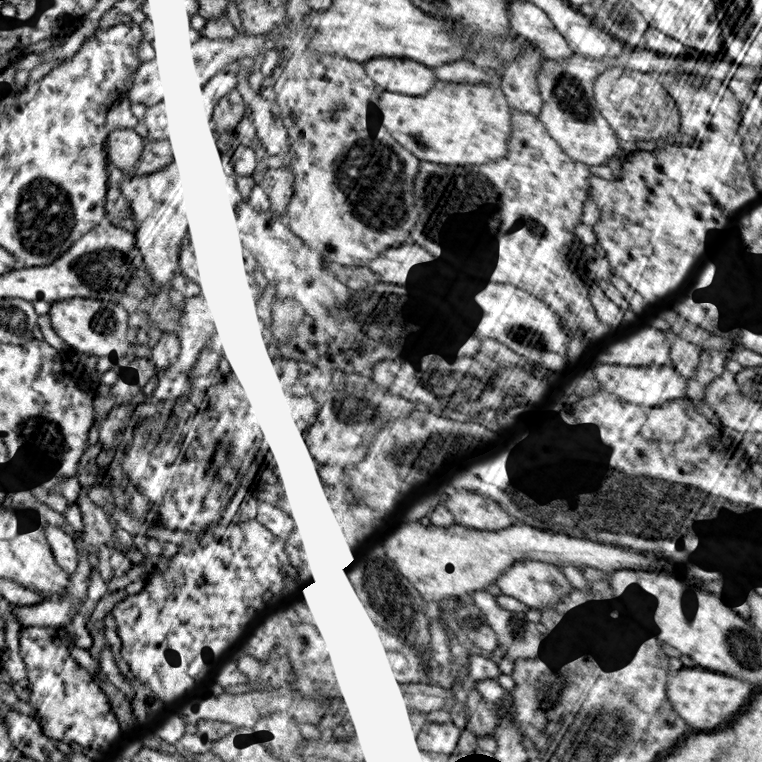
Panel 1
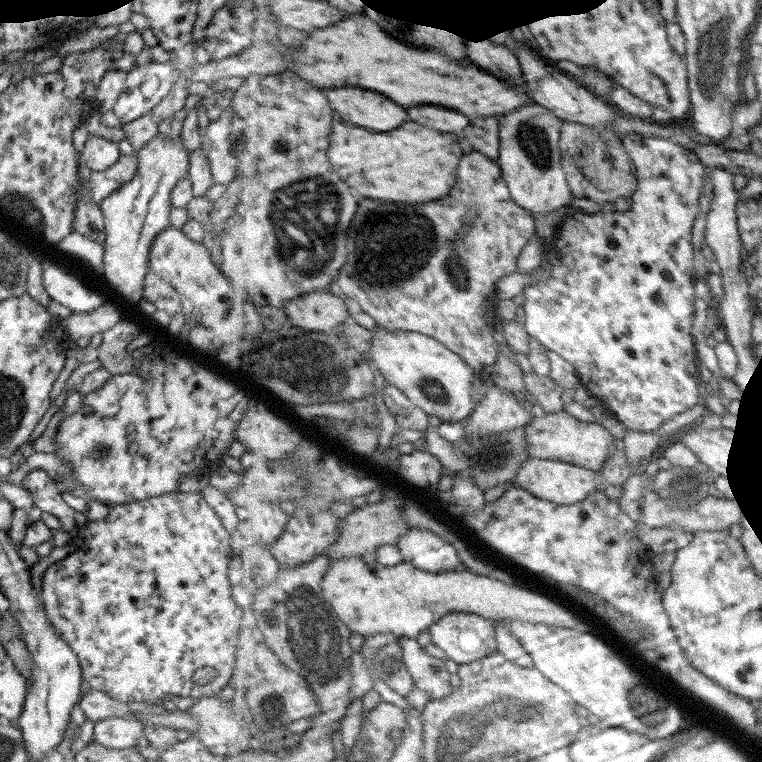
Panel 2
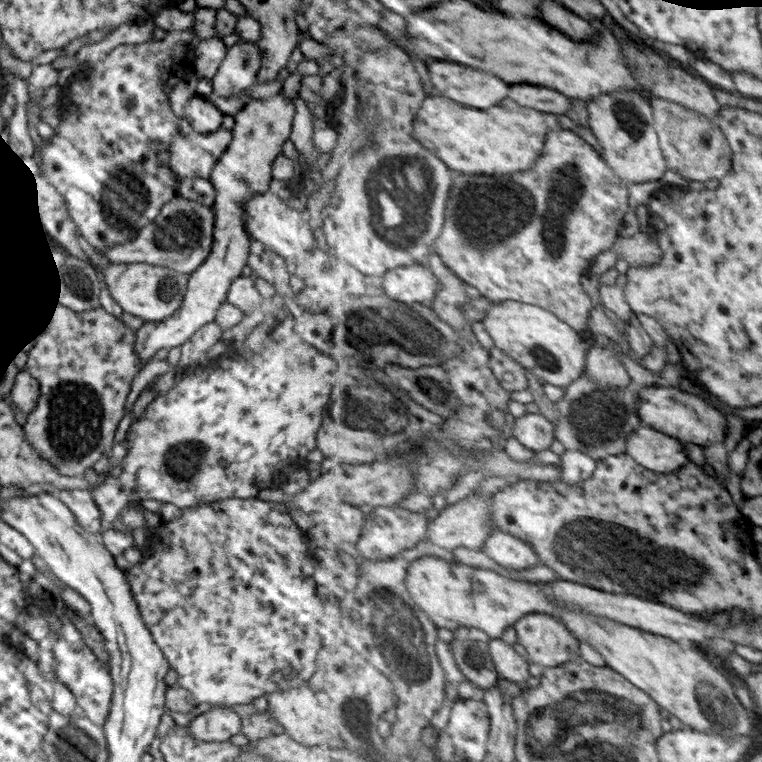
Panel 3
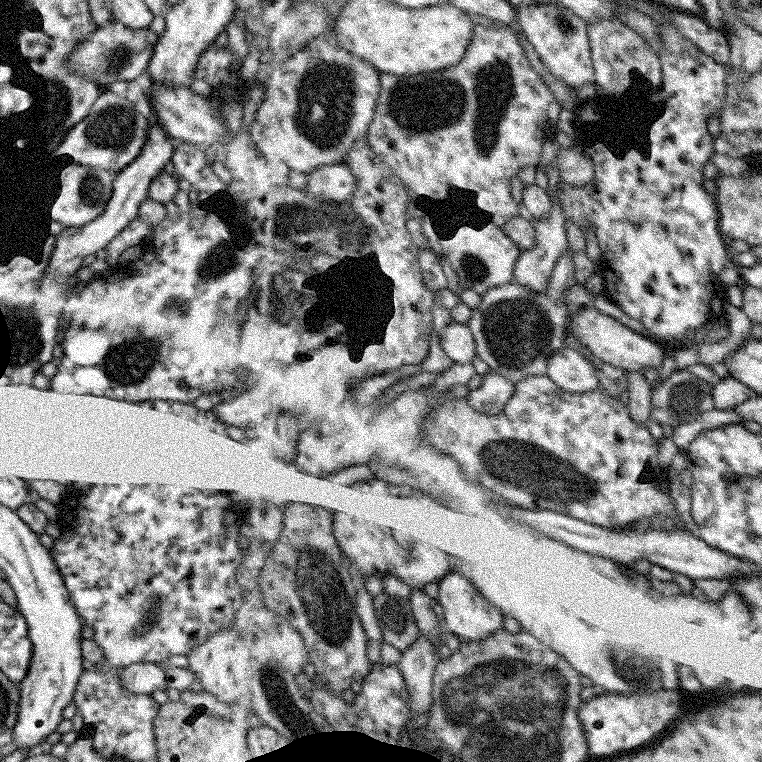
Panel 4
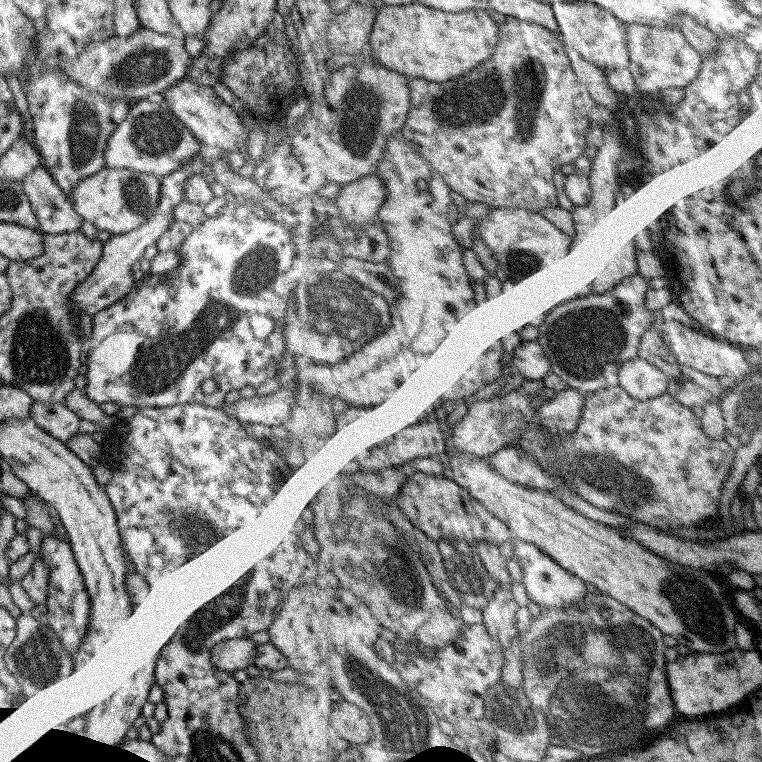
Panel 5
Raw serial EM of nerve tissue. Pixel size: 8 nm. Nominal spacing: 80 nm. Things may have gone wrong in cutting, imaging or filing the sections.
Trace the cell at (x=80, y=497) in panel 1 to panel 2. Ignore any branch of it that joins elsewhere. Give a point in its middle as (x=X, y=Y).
(x=44, y=495)

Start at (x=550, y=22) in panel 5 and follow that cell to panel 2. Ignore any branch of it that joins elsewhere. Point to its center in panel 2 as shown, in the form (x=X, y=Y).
(x=443, y=119)

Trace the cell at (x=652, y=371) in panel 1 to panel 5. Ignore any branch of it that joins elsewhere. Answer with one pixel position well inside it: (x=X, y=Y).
(x=642, y=378)

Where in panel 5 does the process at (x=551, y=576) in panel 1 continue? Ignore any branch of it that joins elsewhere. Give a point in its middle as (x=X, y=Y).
(x=549, y=585)

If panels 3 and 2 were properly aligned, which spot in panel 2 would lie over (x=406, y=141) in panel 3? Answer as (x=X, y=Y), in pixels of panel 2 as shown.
(x=309, y=167)

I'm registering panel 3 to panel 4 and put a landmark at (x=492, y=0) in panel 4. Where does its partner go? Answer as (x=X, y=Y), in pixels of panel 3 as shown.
(x=558, y=98)

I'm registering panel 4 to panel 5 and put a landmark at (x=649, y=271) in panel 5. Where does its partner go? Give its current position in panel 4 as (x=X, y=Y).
(x=582, y=263)

